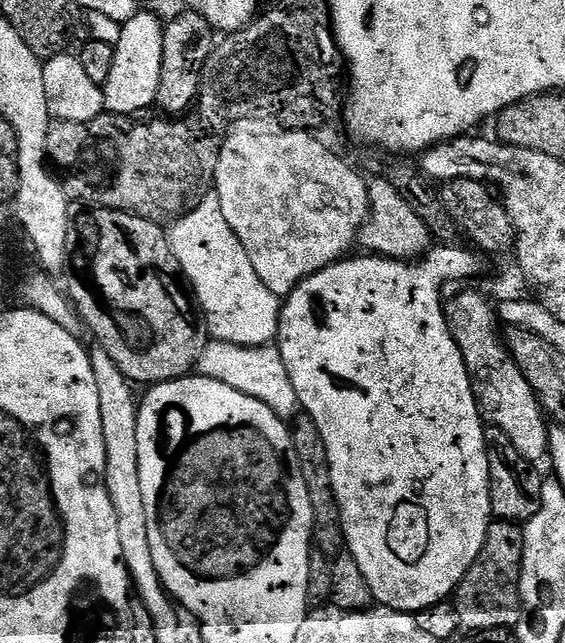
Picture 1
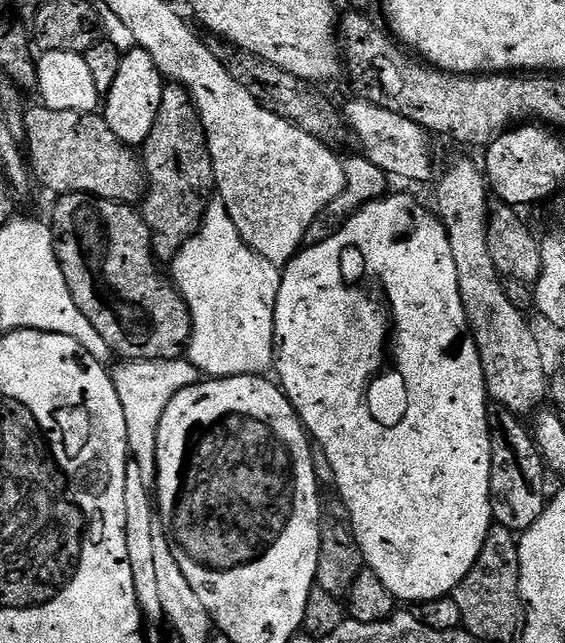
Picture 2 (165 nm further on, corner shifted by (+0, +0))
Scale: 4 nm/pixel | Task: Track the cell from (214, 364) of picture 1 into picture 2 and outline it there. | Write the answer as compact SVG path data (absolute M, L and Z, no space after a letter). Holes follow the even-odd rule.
M181 358L179 360L129 360L120 362L117 368L111 369L114 390L118 390L118 402L122 402L122 414L126 414L126 434L128 435L128 450L130 460L142 474L144 488L155 489L156 486L156 451L158 450L158 426L166 406L170 406L170 398L190 386L201 383L202 373L192 365L191 360Z

